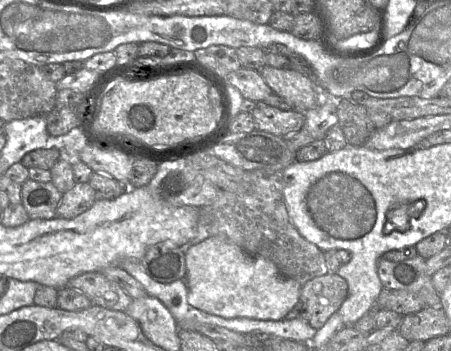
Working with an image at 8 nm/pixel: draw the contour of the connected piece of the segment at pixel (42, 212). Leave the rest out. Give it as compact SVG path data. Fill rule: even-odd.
M27 179L21 185L22 205L30 219L52 219L62 199L52 182L41 183Z

